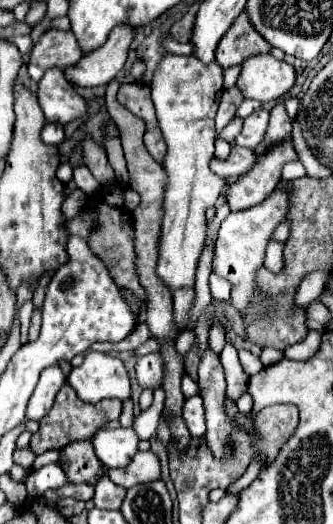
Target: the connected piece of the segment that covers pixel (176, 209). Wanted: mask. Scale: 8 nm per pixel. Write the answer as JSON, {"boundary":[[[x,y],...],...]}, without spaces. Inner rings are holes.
{"boundary":[[[163,55],[151,81],[153,105],[157,109],[159,129],[167,145],[163,161],[167,185],[163,195],[157,275],[171,291],[195,287],[197,263],[207,237],[205,211],[213,207],[217,197],[229,185],[227,177],[215,175],[209,167],[215,143],[215,113],[219,107],[221,93],[223,69],[217,63],[203,65],[199,59],[187,55]]]}

